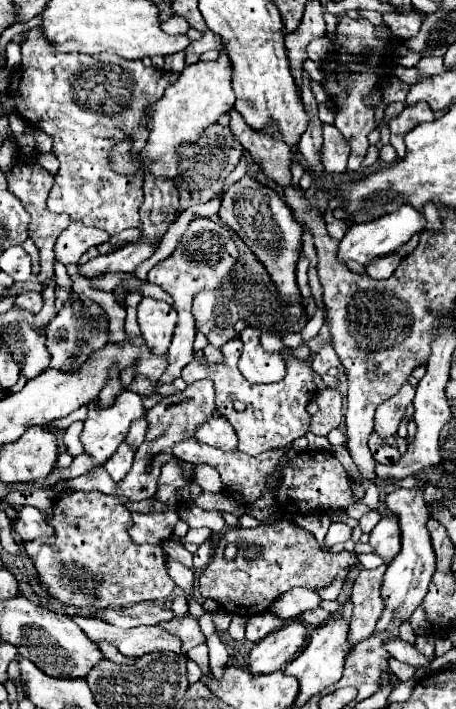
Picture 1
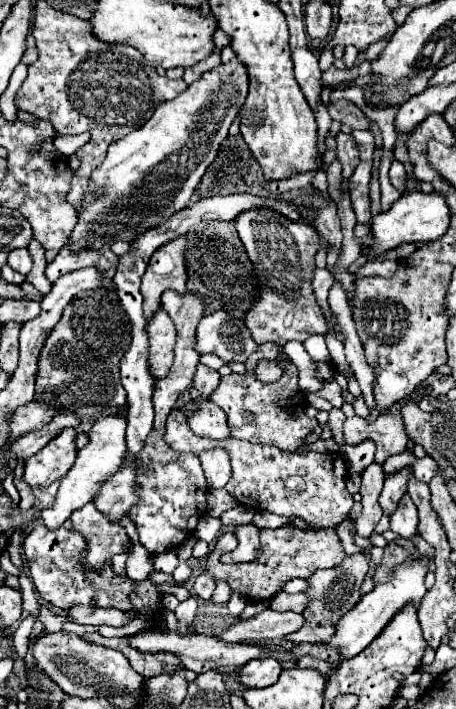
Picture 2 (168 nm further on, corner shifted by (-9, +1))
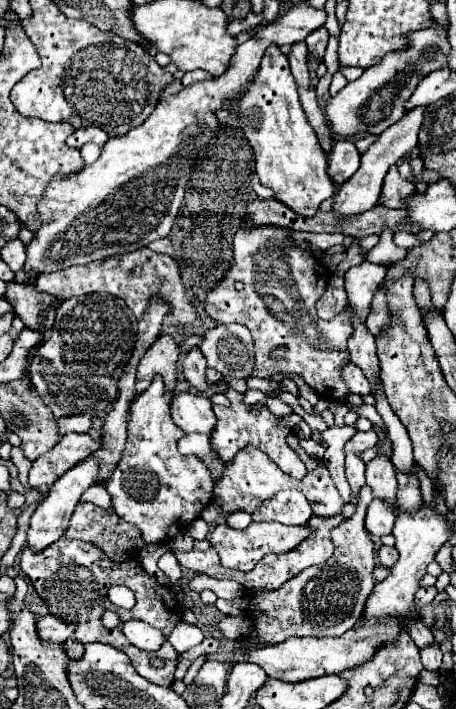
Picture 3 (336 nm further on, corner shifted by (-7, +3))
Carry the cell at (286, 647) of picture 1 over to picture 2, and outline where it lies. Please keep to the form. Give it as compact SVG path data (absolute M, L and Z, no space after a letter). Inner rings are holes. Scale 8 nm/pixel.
M274 656L256 658L256 660L250 660L242 668L240 682L246 688L266 688L278 680L280 672L282 672L282 662L278 658L274 658Z

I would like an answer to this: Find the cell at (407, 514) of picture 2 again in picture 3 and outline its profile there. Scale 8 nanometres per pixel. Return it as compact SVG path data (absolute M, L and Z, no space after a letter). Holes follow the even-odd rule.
M414 464L410 472L396 470L396 478L398 478L398 512L406 510L406 512L414 514L414 510L418 510L418 504L422 504L420 478L418 478L416 468L418 468L418 464Z

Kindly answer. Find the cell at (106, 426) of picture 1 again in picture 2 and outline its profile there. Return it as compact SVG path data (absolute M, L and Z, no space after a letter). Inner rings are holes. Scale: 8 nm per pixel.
M124 414L100 416L94 422L94 426L90 428L88 436L90 436L90 442L78 452L78 458L76 458L74 466L70 468L68 476L62 478L54 504L50 508L42 510L42 522L52 530L60 528L64 524L64 520L68 520L70 514L76 508L88 504L100 492L104 482L120 470L120 464L122 464L124 454L126 454L126 440L124 440L124 436L126 436L126 416Z

